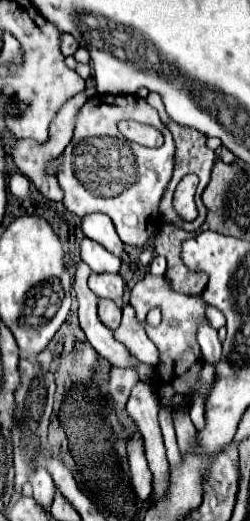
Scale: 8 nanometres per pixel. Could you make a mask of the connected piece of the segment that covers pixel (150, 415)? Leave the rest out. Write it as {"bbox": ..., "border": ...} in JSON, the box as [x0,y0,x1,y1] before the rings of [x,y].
{"bbox":[126,384,168,500],"border":[[[136,384],[130,392],[128,404],[126,404],[128,416],[136,422],[144,446],[146,446],[146,458],[148,466],[154,476],[154,494],[152,500],[158,500],[164,496],[168,488],[168,460],[166,450],[158,426],[158,396],[150,384]]]}

